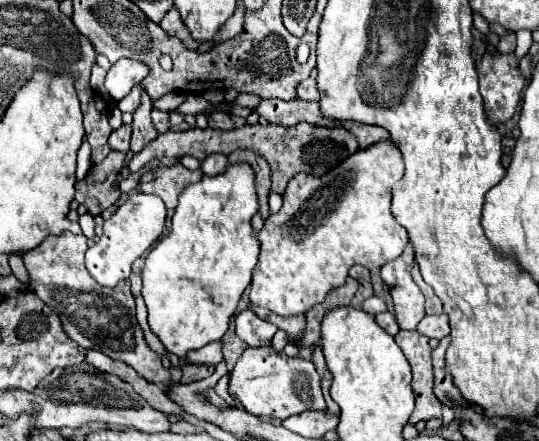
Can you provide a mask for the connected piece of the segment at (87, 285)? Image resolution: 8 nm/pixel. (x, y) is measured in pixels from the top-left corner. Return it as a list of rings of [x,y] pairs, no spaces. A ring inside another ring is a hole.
[[[62,233],[58,237],[44,239],[36,249],[26,253],[24,265],[30,273],[30,289],[54,311],[58,313],[64,331],[82,349],[100,349],[112,359],[120,359],[134,367],[146,381],[152,381],[164,389],[172,385],[170,373],[162,367],[160,355],[156,355],[146,339],[144,331],[136,321],[134,297],[130,293],[130,283],[120,281],[116,289],[102,289],[96,285],[92,275],[84,265],[86,237],[74,233]]]

